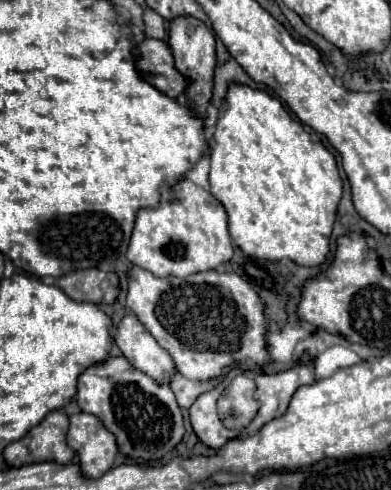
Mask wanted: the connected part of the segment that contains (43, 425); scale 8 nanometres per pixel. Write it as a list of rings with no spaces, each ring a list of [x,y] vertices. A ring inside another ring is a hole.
[[[51,411],[37,427],[33,427],[23,439],[5,447],[3,457],[9,467],[23,467],[29,463],[57,463],[67,465],[73,461],[75,451],[67,445],[65,433],[69,419],[61,411]]]

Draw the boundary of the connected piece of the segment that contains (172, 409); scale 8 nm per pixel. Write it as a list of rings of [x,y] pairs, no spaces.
[[[109,357],[101,365],[89,367],[77,383],[77,405],[81,411],[97,415],[107,431],[117,439],[119,453],[129,459],[143,459],[147,465],[163,463],[185,437],[183,413],[169,385],[159,385],[149,375],[137,371],[125,357]]]

